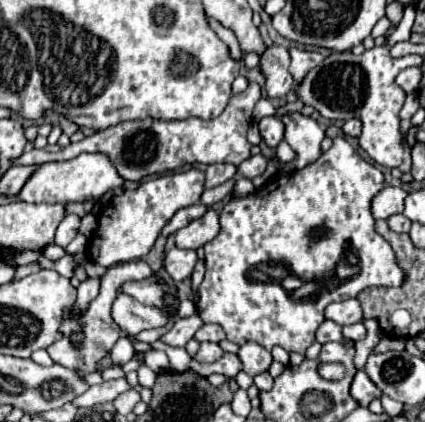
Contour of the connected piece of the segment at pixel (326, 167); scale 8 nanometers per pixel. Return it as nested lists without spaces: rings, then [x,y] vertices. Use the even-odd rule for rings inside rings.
[[[336,137],[334,145],[326,153],[322,153],[322,157],[318,161],[314,161],[314,163],[310,163],[304,169],[294,171],[294,173],[274,175],[266,187],[254,191],[252,195],[248,195],[244,199],[230,199],[230,203],[226,203],[222,213],[220,213],[220,233],[212,241],[208,241],[204,245],[204,249],[206,249],[206,275],[204,275],[204,281],[200,285],[200,301],[196,303],[196,309],[198,309],[198,315],[202,317],[202,321],[220,325],[224,329],[224,333],[226,333],[226,339],[232,341],[232,343],[238,343],[238,345],[244,345],[246,341],[254,341],[254,343],[262,345],[264,349],[268,349],[268,351],[272,351],[274,345],[280,345],[288,353],[292,353],[292,351],[304,353],[314,343],[316,329],[324,321],[326,305],[330,305],[332,301],[358,297],[358,293],[368,289],[368,287],[402,285],[404,283],[404,273],[396,265],[396,257],[394,257],[392,247],[388,245],[388,241],[384,237],[380,237],[374,231],[374,215],[370,211],[370,201],[382,189],[384,189],[382,171],[378,167],[370,165],[368,161],[364,161],[358,155],[358,151],[344,137]],[[314,229],[326,229],[326,233],[320,239],[312,239]]]

